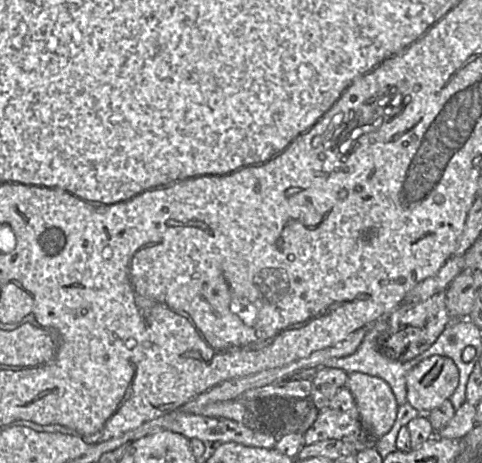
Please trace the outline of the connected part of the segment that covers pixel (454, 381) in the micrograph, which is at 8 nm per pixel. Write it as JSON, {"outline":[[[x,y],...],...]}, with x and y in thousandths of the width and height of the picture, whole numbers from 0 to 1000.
{"outline":[[[898,767],[865,786],[842,816],[842,866],[886,896],[932,862],[952,827],[952,801],[936,773]]]}

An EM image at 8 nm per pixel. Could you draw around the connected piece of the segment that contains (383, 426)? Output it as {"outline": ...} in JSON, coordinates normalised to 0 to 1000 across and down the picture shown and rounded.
{"outline":[[[730,803],[720,808],[718,836],[737,862],[757,931],[776,950],[805,935],[828,879],[807,829],[786,814]]]}

